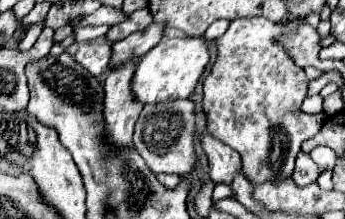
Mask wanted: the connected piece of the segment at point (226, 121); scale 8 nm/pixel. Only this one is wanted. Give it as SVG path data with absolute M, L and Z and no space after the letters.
M263 17L235 19L231 21L225 35L215 39L217 59L203 83L203 109L209 119L207 131L241 155L243 173L251 183L265 183L267 179L289 179L293 173L295 157L301 151L301 143L313 137L315 131L319 131L319 127L323 125L321 119L325 119L325 115L321 117L321 113L319 115L299 113L299 107L307 95L309 79L305 71L297 67L293 59L283 51L283 47L279 47L279 43L275 41L277 35L297 25L299 25L297 21L291 25L279 25Z

